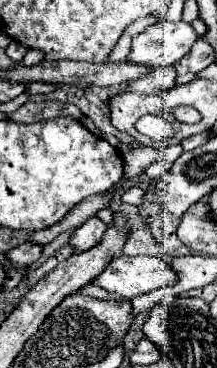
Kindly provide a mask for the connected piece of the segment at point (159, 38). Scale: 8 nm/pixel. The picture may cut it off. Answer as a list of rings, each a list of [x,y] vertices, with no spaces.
[[[159,20],[133,38],[133,50],[127,56],[129,62],[147,64],[153,68],[171,66],[183,58],[191,46],[199,40],[197,32],[187,22]]]

